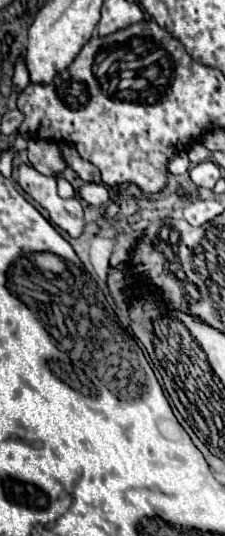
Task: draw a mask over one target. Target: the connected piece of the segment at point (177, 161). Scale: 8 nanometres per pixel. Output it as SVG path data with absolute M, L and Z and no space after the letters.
M186 151L177 152L169 161L169 172L174 175L182 175L189 171L190 160Z

